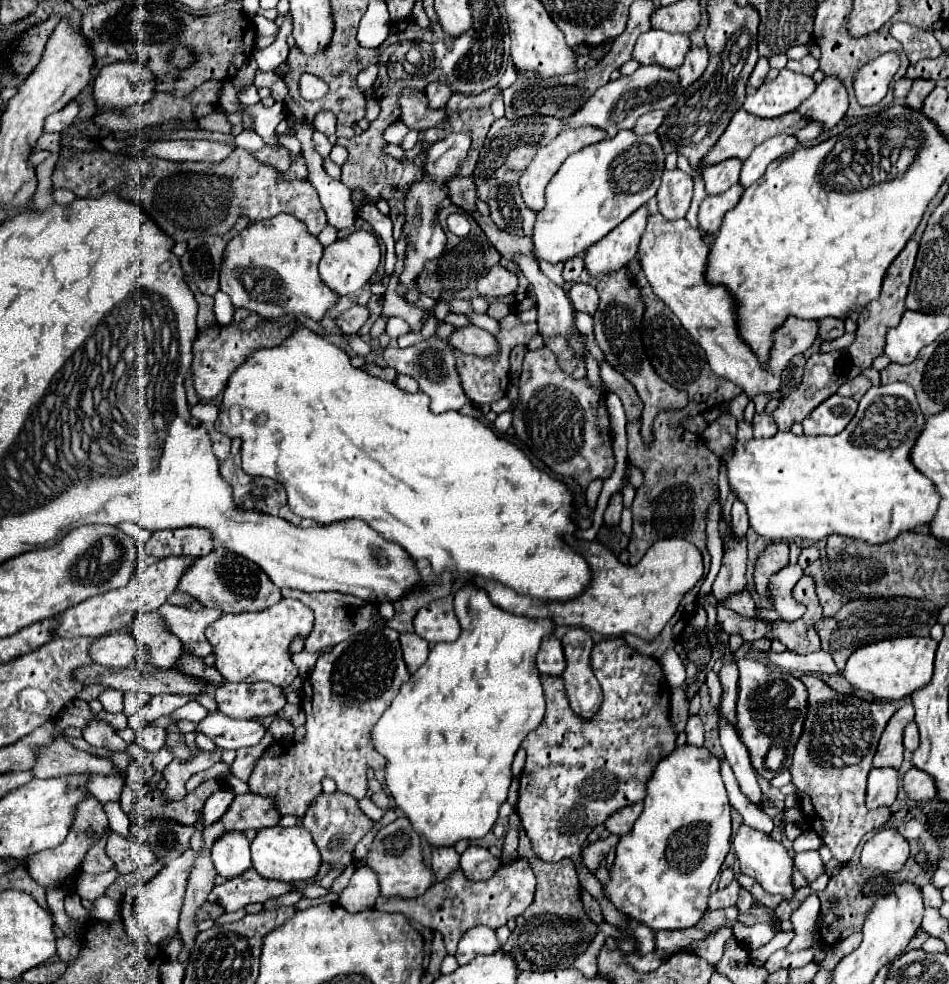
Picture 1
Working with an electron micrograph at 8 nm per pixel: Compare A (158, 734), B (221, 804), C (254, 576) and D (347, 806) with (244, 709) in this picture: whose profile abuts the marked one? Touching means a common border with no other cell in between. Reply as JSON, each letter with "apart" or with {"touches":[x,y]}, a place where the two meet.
{"A":"apart","B":"apart","C":"apart","D":"apart"}

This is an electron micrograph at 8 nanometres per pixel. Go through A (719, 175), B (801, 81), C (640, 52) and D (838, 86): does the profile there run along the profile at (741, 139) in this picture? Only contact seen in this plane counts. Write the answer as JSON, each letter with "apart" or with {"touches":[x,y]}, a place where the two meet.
{"A":{"touches":[724,160]},"B":{"touches":[766,117]},"C":"apart","D":{"touches":[802,115]}}

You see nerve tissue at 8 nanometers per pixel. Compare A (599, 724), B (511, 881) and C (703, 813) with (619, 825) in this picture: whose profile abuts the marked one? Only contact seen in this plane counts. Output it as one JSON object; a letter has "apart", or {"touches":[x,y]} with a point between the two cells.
{"A":{"touches":[620,809]},"B":"apart","C":{"touches":[634,821]}}

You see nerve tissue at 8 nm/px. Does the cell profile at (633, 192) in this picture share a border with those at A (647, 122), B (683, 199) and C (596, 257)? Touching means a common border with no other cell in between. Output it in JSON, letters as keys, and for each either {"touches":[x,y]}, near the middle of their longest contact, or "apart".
{"A":{"touches":[644,133]},"B":{"touches":[660,182]},"C":{"touches":[613,228]}}

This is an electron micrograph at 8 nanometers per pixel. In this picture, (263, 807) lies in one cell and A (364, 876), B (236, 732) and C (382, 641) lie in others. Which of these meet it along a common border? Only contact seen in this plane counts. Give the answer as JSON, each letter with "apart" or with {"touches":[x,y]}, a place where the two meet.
{"A":"apart","B":"apart","C":{"touches":[270,796]}}

